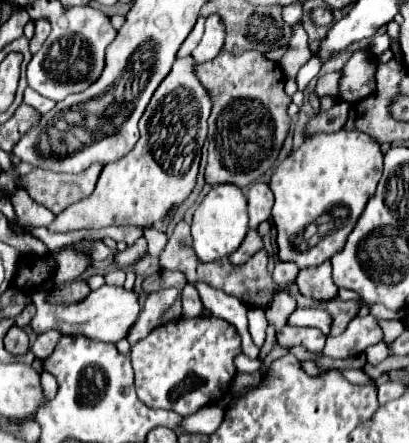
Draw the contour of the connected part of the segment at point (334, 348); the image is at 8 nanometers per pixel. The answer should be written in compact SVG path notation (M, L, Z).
M373 315L355 317L341 335L327 337L327 345L323 349L323 355L331 357L331 359L357 357L369 345L375 345L381 339L383 339L383 331L377 325L377 319Z

